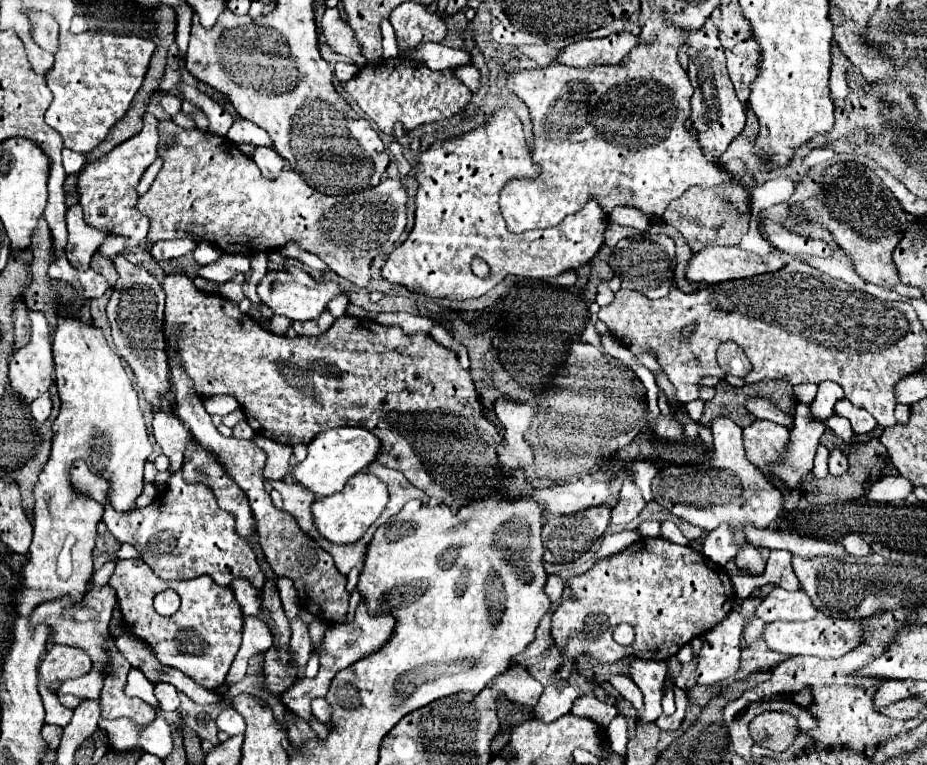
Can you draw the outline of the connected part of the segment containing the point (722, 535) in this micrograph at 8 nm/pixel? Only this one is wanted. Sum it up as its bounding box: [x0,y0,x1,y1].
[703,523,739,565]

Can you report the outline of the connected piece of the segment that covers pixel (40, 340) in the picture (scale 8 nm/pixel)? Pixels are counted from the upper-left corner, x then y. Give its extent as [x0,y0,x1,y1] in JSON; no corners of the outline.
[9,311,53,403]

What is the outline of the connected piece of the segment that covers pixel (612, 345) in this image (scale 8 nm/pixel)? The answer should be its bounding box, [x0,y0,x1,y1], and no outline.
[599,331,635,365]

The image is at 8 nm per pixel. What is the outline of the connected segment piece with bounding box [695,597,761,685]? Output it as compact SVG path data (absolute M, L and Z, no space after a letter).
M757 597L745 599L739 613L731 611L717 627L713 627L711 631L707 631L705 635L699 637L703 641L703 647L699 651L699 663L697 663L697 669L695 669L697 683L701 683L701 685L717 683L717 681L723 681L723 679L727 679L727 677L737 673L737 669L739 669L739 653L741 653L741 631L743 631L745 619L755 613L755 607L759 603L761 601Z

